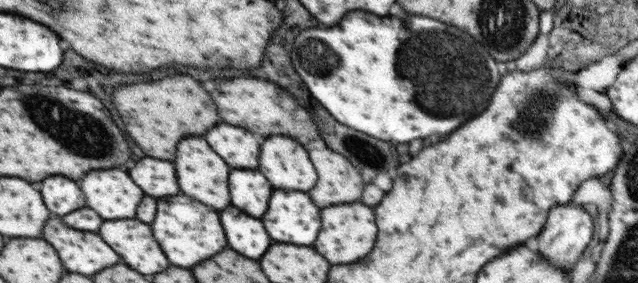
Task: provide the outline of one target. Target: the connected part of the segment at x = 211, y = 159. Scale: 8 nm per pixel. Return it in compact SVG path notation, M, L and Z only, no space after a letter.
M192 135L192 139L184 139L184 143L180 143L180 155L176 155L174 163L176 171L180 171L180 187L184 187L184 195L192 195L192 199L200 199L200 203L218 211L230 205L228 195L230 167L222 161L220 155L216 155L210 149L204 137Z

